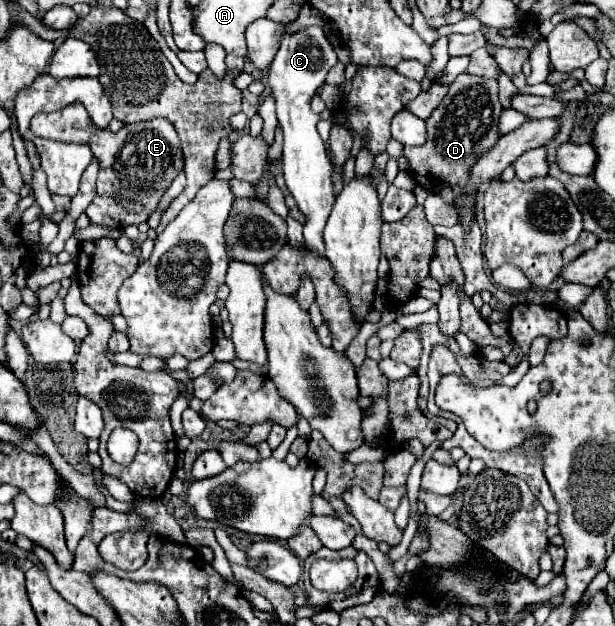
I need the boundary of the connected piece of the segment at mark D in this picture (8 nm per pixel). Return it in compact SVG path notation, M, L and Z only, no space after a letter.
M460 74L452 84L448 94L442 98L438 108L426 120L428 140L422 146L404 146L404 158L410 164L410 176L418 186L428 192L442 196L444 202L454 206L458 212L464 206L466 184L470 180L470 170L490 148L500 140L498 118L502 104L498 98L498 82L482 76Z

